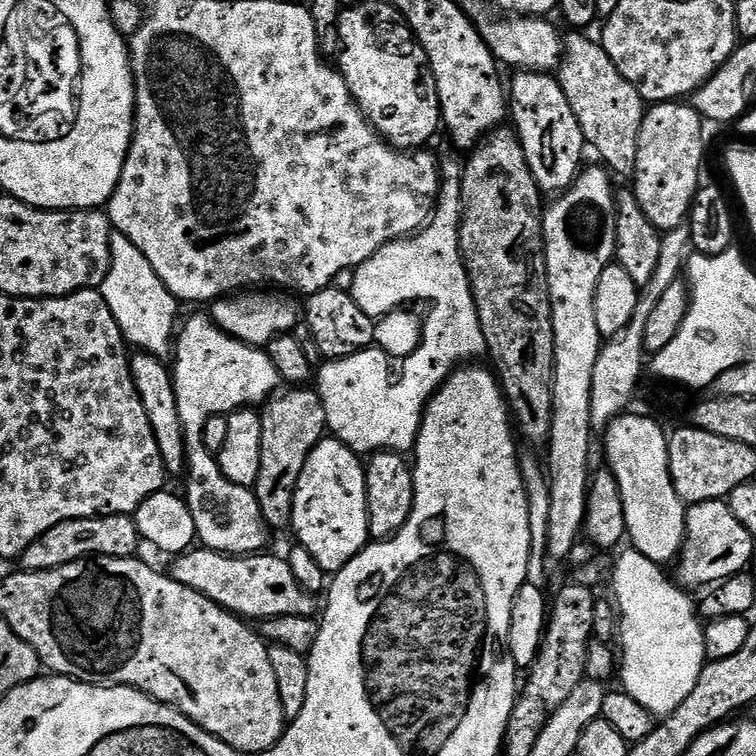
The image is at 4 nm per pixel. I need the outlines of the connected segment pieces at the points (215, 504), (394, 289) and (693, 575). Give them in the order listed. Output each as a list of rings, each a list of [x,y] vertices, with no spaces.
[[[211,315],[192,316],[179,325],[174,341],[174,359],[170,364],[174,390],[178,394],[178,418],[182,422],[184,441],[187,448],[187,462],[184,481],[184,497],[190,514],[194,514],[197,541],[211,552],[223,552],[225,556],[250,556],[265,551],[270,529],[262,518],[261,506],[258,505],[256,493],[251,488],[238,486],[222,474],[219,459],[206,450],[202,430],[211,416],[227,416],[245,406],[260,406],[281,387],[282,381],[274,362],[270,362],[263,347],[243,344],[235,340],[229,332],[222,331]]]
[[[440,156],[438,163],[440,165],[440,195],[436,198],[436,206],[432,209],[432,215],[427,224],[418,232],[413,232],[410,236],[401,236],[399,240],[391,240],[374,253],[370,258],[366,258],[366,262],[362,262],[354,270],[354,282],[352,283],[351,294],[354,302],[358,302],[358,306],[362,306],[362,310],[366,310],[366,314],[371,320],[383,321],[383,316],[396,316],[399,312],[405,312],[408,316],[417,316],[417,320],[404,320],[397,326],[396,332],[392,332],[388,336],[388,340],[392,343],[392,349],[389,352],[383,352],[380,346],[367,348],[364,352],[359,352],[353,356],[344,356],[340,360],[328,360],[320,364],[318,371],[314,376],[314,388],[319,392],[322,398],[322,406],[326,406],[326,422],[328,423],[327,431],[331,433],[335,439],[340,440],[345,446],[351,448],[357,454],[371,454],[381,450],[389,452],[398,452],[408,454],[416,447],[416,435],[420,433],[420,423],[424,417],[424,407],[428,405],[445,380],[456,371],[457,368],[467,365],[469,362],[476,362],[479,356],[483,357],[487,353],[486,338],[482,334],[482,326],[478,322],[478,310],[476,303],[472,297],[472,287],[468,281],[468,271],[464,269],[464,259],[460,253],[460,199],[462,198],[462,190],[460,189],[460,178],[462,175],[461,161],[456,161],[452,156]]]
[[[711,500],[693,504],[687,509],[684,518],[684,546],[680,564],[679,583],[685,589],[715,586],[721,580],[728,580],[745,571],[752,560],[754,537],[748,533],[746,526],[734,518],[724,500]]]

